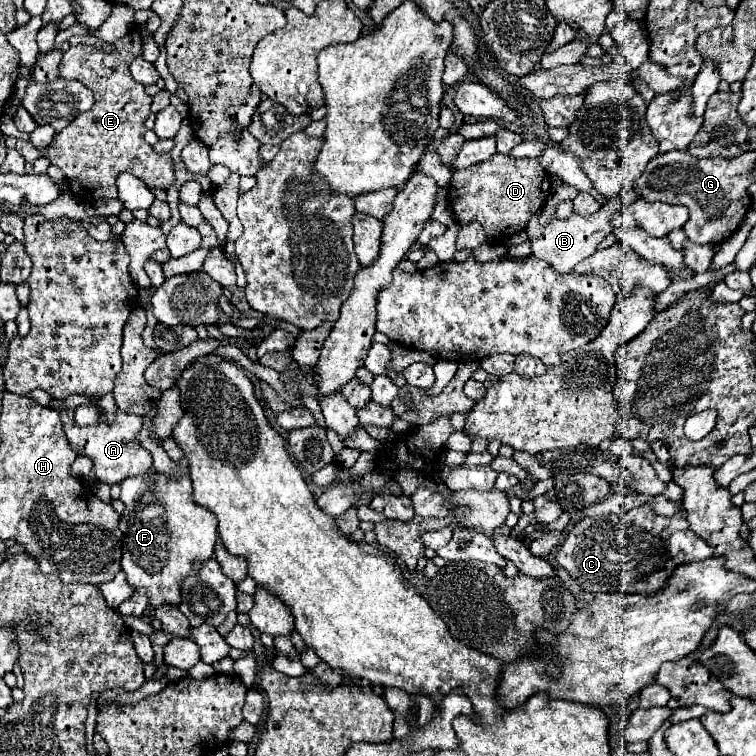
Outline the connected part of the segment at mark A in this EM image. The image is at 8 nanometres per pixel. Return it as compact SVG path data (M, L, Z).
M62 409L60 419L64 423L64 431L66 431L68 441L74 447L74 451L92 459L94 473L96 473L98 481L114 485L114 483L120 483L126 477L142 475L152 467L152 457L148 455L148 451L142 451L142 447L134 441L136 431L140 429L142 417L130 415L130 413L118 409L116 419L112 423L100 421L100 423L90 425L90 427L78 427L78 425L74 425L74 411L72 409Z

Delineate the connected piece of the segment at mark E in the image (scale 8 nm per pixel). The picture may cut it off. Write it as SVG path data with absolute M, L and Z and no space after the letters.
M146 23L144 25L136 25L134 29L130 29L122 39L112 43L112 51L102 51L96 49L94 45L74 45L70 47L62 61L60 61L60 77L62 79L74 79L74 81L82 81L84 85L88 85L88 89L94 93L96 103L92 105L90 111L86 111L84 115L78 115L68 127L64 127L56 139L50 143L50 147L46 149L36 149L34 145L22 141L22 139L14 139L10 137L10 141L6 141L8 149L16 149L26 165L30 167L38 157L46 157L50 159L52 165L60 167L70 183L70 189L76 197L80 197L82 201L100 201L100 199L116 199L116 175L118 173L136 173L140 175L140 179L148 185L148 187L160 187L160 189L168 189L174 183L174 171L172 171L172 159L166 153L156 153L146 141L144 141L144 123L150 115L150 103L152 97L144 91L144 85L138 83L132 75L130 75L130 63L142 55L144 51L144 39L148 37L148 29Z

